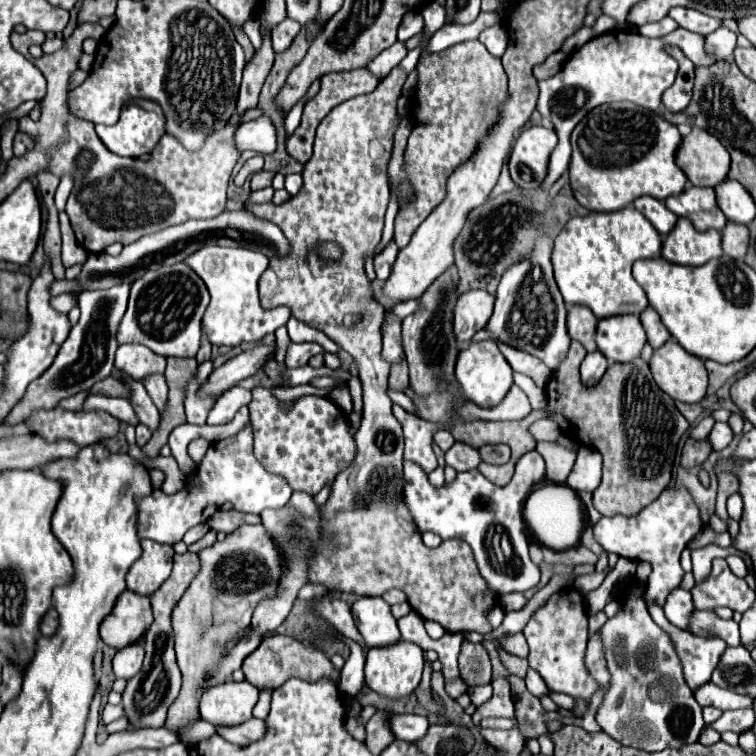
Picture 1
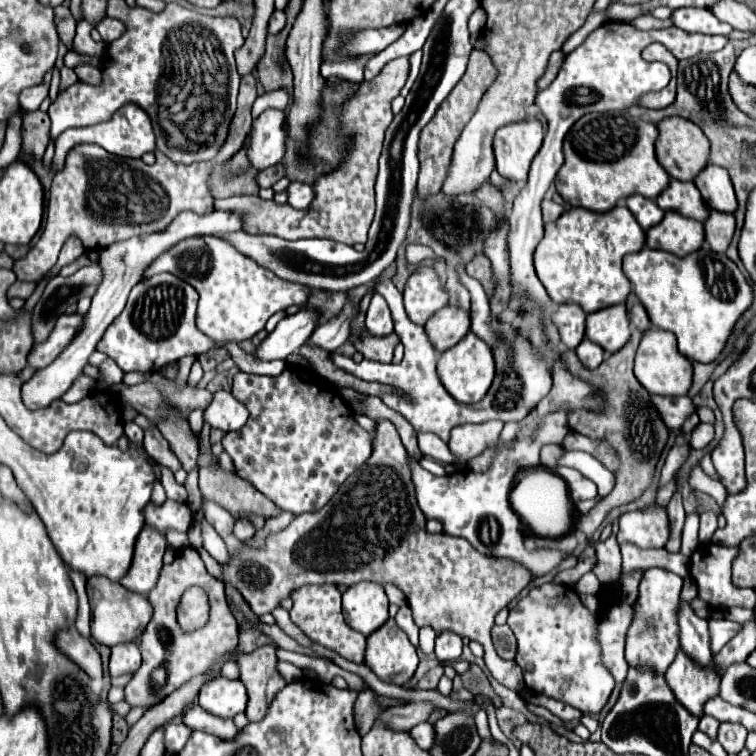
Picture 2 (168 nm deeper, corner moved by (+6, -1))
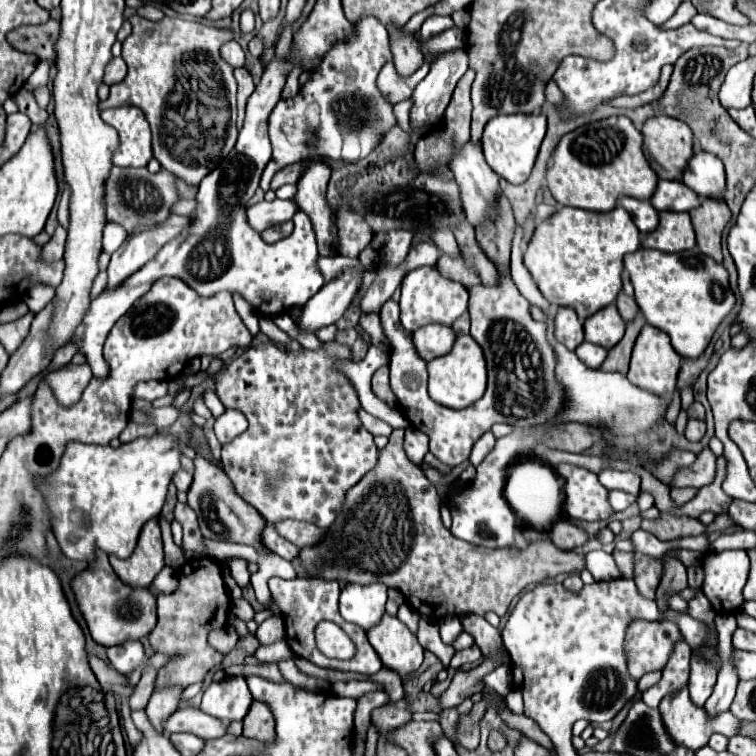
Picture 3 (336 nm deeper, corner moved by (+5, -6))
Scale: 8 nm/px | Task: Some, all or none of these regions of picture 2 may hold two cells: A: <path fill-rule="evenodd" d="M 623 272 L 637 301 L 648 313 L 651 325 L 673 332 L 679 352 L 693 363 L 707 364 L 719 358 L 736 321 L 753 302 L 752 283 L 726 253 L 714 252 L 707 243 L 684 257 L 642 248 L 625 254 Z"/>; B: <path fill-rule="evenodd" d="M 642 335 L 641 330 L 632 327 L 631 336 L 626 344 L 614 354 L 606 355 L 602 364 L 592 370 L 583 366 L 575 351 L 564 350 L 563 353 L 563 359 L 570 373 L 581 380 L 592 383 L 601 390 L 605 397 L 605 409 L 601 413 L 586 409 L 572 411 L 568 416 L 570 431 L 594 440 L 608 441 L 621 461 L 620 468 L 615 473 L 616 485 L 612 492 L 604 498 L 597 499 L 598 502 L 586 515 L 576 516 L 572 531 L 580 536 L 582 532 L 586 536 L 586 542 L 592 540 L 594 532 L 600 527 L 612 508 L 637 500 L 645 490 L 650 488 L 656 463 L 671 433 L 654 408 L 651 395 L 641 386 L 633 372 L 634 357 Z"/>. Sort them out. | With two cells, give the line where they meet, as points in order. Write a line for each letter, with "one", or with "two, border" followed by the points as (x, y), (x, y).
A: one
B: one

